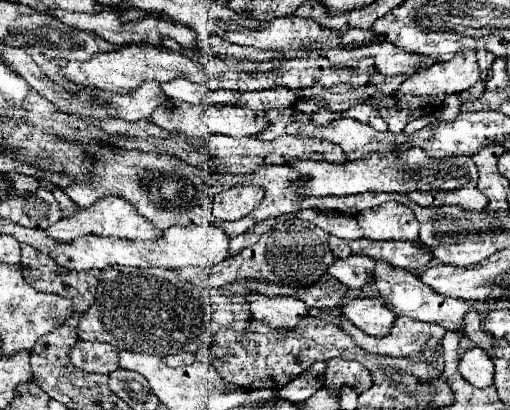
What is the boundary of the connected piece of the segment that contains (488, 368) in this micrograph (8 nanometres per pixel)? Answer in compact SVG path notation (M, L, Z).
M480 347L468 349L462 355L458 371L474 387L490 387L494 383L494 363L490 361L488 353Z

